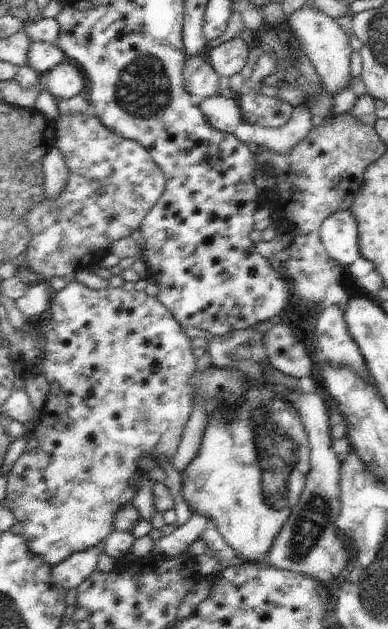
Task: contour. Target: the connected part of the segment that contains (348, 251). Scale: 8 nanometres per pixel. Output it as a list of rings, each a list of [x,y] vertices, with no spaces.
[[[350,210],[330,214],[322,222],[320,242],[326,248],[326,254],[342,268],[362,256],[358,246],[358,222]]]

